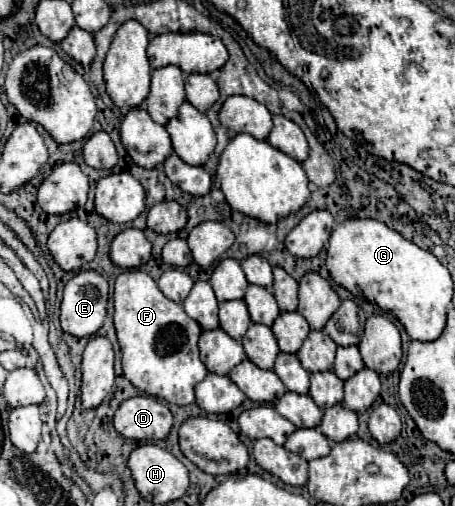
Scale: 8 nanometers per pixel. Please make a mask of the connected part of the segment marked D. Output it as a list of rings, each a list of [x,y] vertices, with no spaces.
[[[135,396],[119,406],[113,422],[117,432],[125,438],[161,440],[167,438],[173,426],[173,416],[167,404],[151,396]]]

